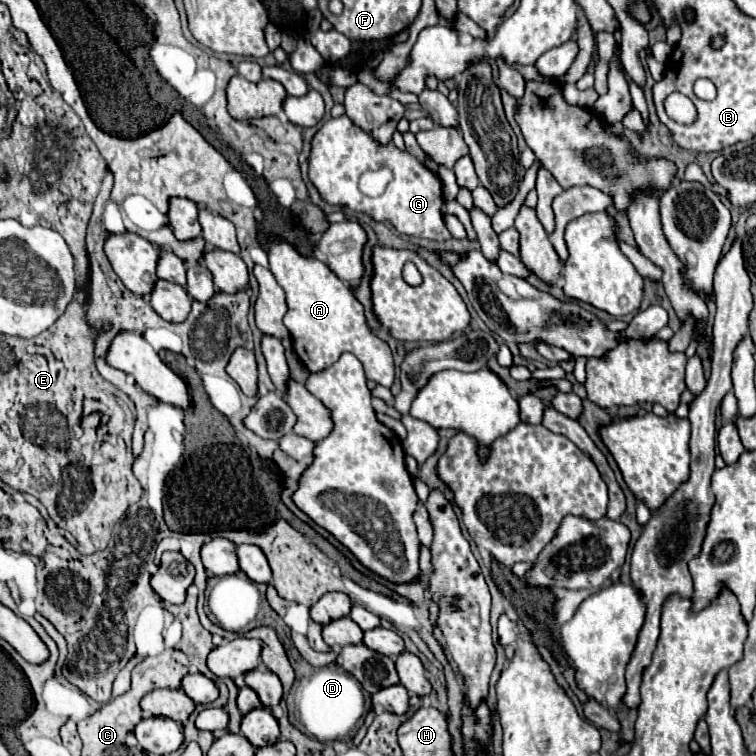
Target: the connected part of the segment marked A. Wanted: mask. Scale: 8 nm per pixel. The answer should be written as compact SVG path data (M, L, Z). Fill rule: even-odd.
M278 237L270 239L270 271L276 281L286 291L288 313L284 317L284 325L292 335L292 345L300 361L312 373L322 373L332 363L336 363L342 351L350 351L364 365L366 377L376 381L378 385L392 387L394 383L394 359L388 343L372 333L366 323L364 307L354 297L350 285L340 281L336 273L328 269L322 261L314 257L302 257L290 243L280 241Z

